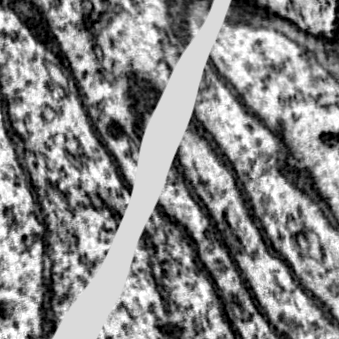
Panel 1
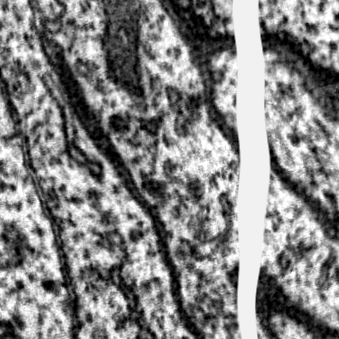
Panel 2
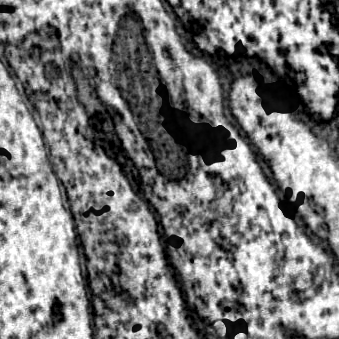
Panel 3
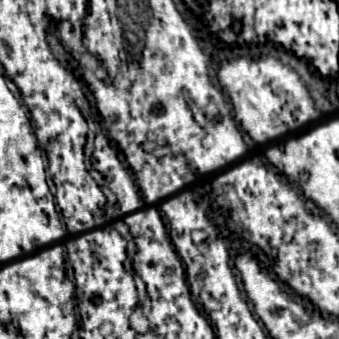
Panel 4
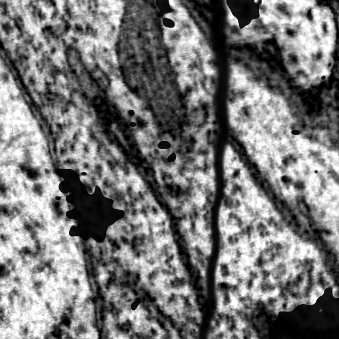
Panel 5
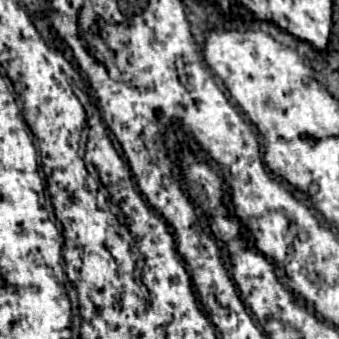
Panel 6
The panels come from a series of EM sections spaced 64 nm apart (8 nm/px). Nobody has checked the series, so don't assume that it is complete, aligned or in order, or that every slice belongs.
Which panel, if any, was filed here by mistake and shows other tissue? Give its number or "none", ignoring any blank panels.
none

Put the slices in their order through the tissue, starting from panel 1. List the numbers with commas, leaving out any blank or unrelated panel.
1, 6, 4, 2, 5, 3

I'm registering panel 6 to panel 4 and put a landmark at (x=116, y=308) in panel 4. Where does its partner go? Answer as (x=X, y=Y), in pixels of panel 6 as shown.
(x=120, y=319)

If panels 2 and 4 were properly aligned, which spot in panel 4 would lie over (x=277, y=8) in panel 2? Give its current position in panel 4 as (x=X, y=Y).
(x=271, y=20)

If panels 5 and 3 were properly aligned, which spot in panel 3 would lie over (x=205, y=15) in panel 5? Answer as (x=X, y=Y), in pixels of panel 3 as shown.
(x=183, y=13)

